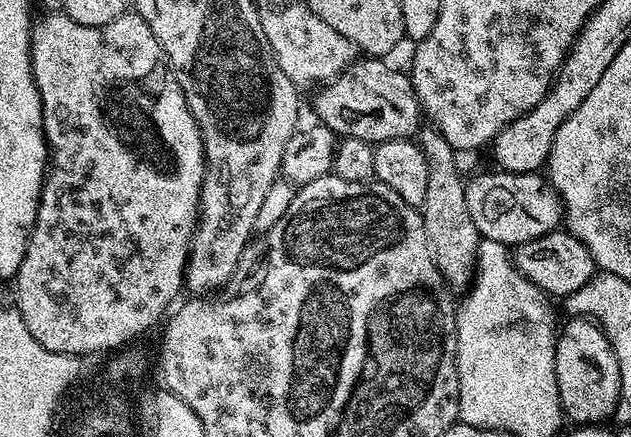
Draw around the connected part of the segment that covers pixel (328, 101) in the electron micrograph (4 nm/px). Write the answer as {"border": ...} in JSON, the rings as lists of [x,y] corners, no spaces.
{"border":[[[358,59],[340,77],[325,82],[314,97],[314,113],[318,116],[315,118],[328,126],[339,138],[355,137],[371,143],[390,141],[393,137],[409,138],[420,125],[418,96],[414,94],[414,84],[410,82],[409,76],[403,70],[401,73],[400,70],[385,65],[386,63],[382,59]]]}

